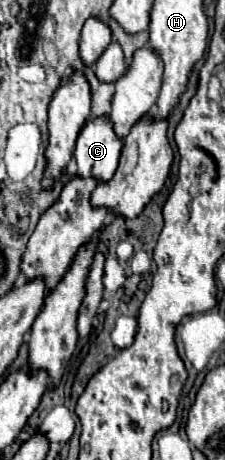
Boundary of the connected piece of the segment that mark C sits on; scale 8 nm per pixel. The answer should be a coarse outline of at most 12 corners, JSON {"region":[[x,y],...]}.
{"region":[[109,116],[85,122],[75,160],[79,176],[115,174],[123,140]]}

